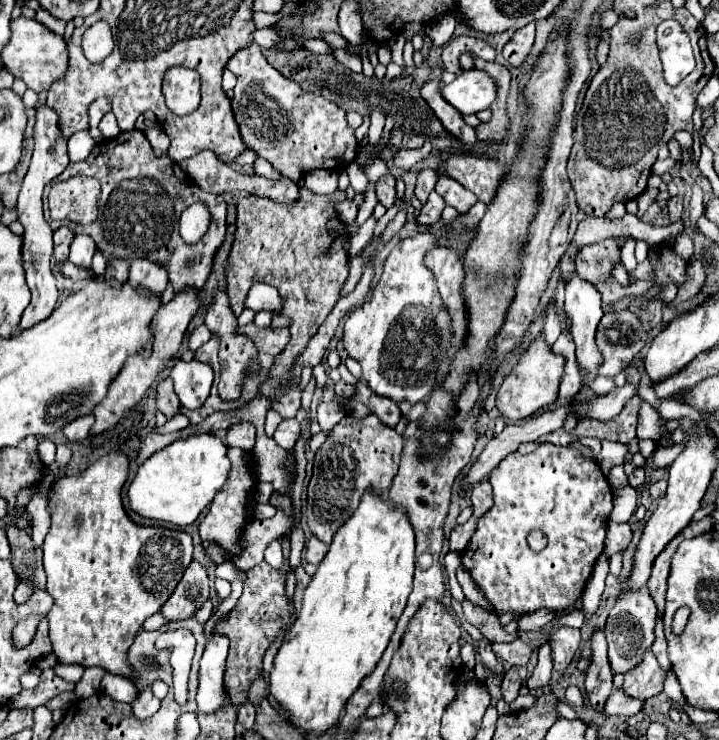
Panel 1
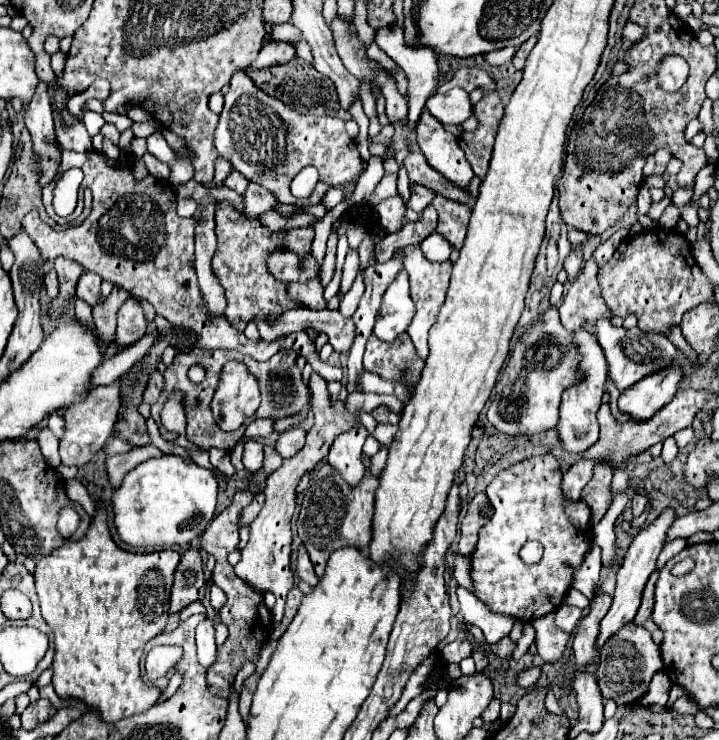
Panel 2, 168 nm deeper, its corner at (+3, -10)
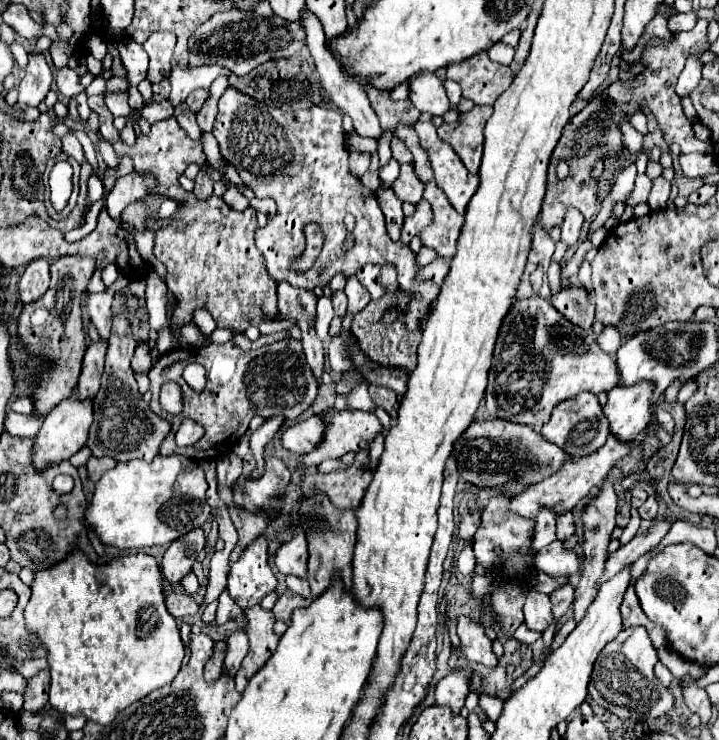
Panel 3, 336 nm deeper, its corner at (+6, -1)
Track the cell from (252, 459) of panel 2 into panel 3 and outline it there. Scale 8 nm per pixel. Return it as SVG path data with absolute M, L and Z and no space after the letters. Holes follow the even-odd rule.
M267 418L267 422L263 426L259 426L251 438L249 438L249 450L255 456L256 466L251 472L253 478L259 478L263 474L265 459L263 457L265 444L275 436L275 432L279 430L279 426L283 424L281 418Z

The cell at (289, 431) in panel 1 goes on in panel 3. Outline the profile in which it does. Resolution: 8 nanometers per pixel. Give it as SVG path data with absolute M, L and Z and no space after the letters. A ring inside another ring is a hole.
M311 416L305 422L297 422L283 430L281 434L281 446L293 454L305 454L321 442L321 430L323 422L319 416Z

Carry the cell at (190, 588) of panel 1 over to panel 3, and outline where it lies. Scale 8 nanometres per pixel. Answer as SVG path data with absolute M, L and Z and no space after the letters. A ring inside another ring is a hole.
M197 528L185 534L185 538L179 538L177 542L173 542L165 550L165 556L161 560L161 572L173 588L177 588L179 582L191 572L197 560L197 554L203 548L205 548L205 534L201 528Z

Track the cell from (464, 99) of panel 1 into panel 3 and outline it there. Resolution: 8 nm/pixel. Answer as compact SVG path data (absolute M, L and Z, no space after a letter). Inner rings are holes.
M433 72L419 74L411 80L411 102L419 112L429 112L431 116L443 116L451 108L443 82Z

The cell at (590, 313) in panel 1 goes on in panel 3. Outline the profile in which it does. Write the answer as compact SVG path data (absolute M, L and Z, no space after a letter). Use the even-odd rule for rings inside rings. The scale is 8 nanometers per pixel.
M583 392L575 398L569 398L569 400L557 404L553 414L551 414L551 420L547 424L543 424L541 434L545 440L561 446L561 450L565 450L567 454L581 458L581 456L591 454L593 450L597 450L599 446L605 444L605 438L609 434L609 420L603 414L603 408L597 400L597 394Z

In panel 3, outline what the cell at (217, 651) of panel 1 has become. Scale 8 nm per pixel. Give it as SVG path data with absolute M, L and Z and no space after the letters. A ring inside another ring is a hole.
M167 590L167 610L175 619L180 619L183 615L199 614L199 604L191 600L191 596Z

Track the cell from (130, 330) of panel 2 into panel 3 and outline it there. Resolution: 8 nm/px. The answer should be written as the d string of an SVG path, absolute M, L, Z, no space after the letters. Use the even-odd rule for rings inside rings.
M123 312L121 316L115 316L111 320L111 336L109 336L109 348L105 356L101 390L93 400L95 420L89 430L89 442L87 442L87 446L93 450L93 456L111 456L111 458L117 458L117 462L127 462L133 458L151 462L159 454L159 446L171 428L167 420L153 414L149 406L143 402L143 396L137 388L133 370L131 370L131 358L133 358L135 346L137 342L135 342L135 336L131 334L129 316Z

